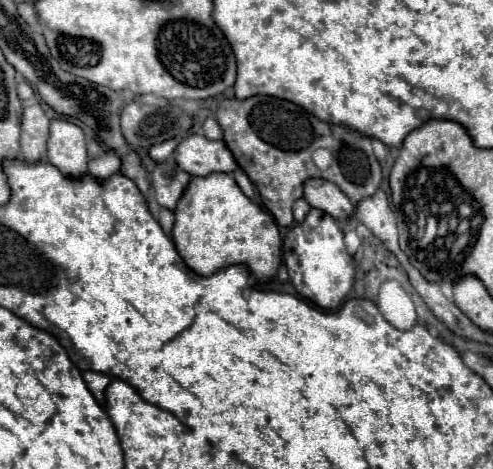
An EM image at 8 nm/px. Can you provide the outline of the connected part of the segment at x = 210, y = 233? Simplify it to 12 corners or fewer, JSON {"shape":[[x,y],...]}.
{"shape":[[227,172],[191,178],[171,234],[199,276],[281,264],[273,216]]}

